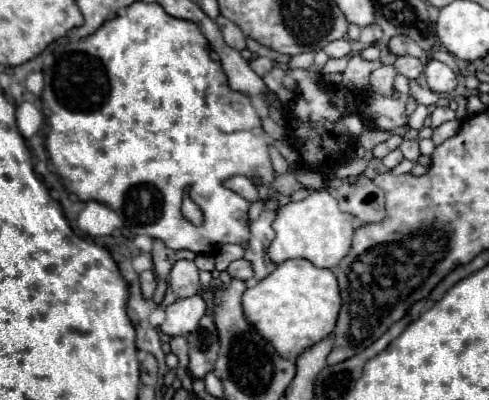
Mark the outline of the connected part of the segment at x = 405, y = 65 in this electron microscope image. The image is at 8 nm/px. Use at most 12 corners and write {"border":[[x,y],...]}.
{"border":[[400,56],[394,62],[406,78],[418,78],[424,70],[414,56]]}

